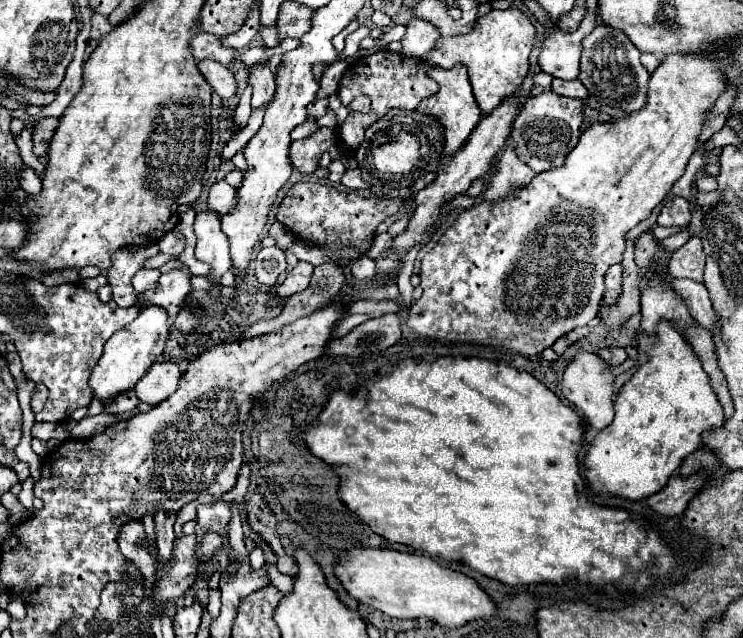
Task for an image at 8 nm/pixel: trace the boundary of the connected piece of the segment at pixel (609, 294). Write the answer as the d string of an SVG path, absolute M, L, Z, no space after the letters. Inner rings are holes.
M622 264L610 266L606 272L606 294L604 294L604 302L610 304L612 300L616 300L616 296L620 294L620 284L622 284Z

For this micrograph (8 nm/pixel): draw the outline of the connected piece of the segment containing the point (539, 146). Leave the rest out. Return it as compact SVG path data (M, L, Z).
M544 90L522 106L516 122L514 122L514 148L520 160L524 160L534 172L546 172L550 168L558 168L564 164L568 152L578 144L580 126L584 118L584 102L576 98L558 96L552 90Z

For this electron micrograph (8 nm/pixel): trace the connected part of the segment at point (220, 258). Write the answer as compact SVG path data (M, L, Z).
M206 208L200 210L196 214L194 232L198 236L196 258L212 266L212 280L220 280L220 276L232 266L230 244L220 228L220 214Z

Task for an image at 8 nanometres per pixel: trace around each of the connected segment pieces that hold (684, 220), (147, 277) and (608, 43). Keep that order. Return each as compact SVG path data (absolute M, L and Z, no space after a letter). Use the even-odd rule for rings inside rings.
M682 196L668 198L658 216L658 226L684 226L690 222L690 206Z
M138 270L132 278L132 286L136 290L136 296L142 296L146 290L156 290L158 288L158 278L160 278L160 270Z
M596 24L592 34L582 40L578 80L586 86L588 94L598 104L604 104L604 106L618 106L624 112L638 112L648 102L650 74L640 64L638 48L630 42L630 38L624 32L608 24Z

